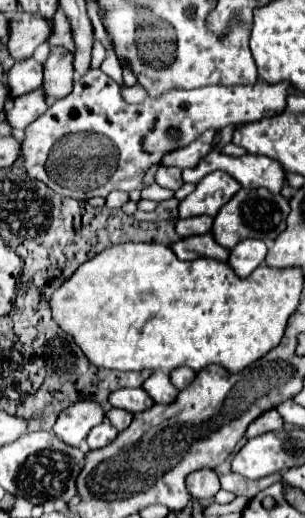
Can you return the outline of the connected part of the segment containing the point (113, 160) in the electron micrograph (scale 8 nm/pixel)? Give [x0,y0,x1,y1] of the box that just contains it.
[21,70,289,200]

